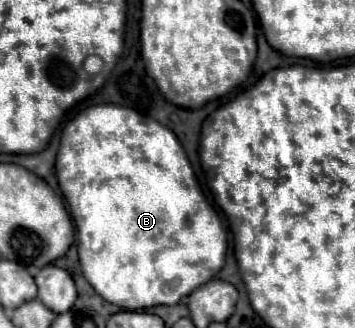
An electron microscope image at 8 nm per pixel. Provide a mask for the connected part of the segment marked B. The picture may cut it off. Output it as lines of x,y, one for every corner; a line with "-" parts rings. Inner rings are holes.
113,103
85,109
65,125
55,167
77,227
81,271
105,301
125,311
177,305
225,265
227,233
223,221
205,199
175,133
151,117

